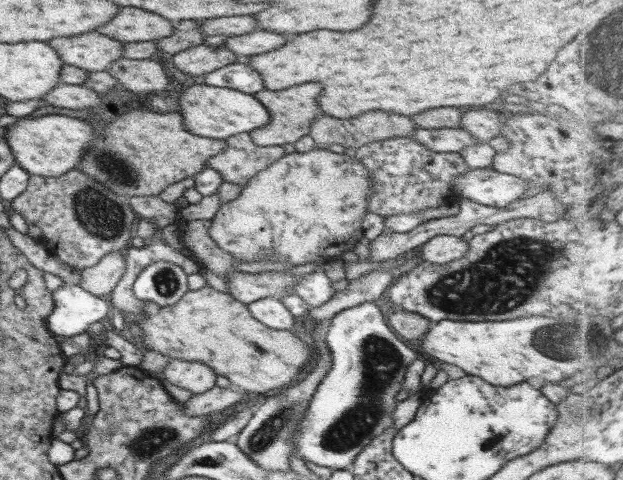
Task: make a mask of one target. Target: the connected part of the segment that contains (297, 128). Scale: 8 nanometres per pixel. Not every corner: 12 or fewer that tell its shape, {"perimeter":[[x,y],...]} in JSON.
{"perimeter":[[319,84],[252,95],[269,112],[248,132],[255,146],[297,142],[322,115]]}

